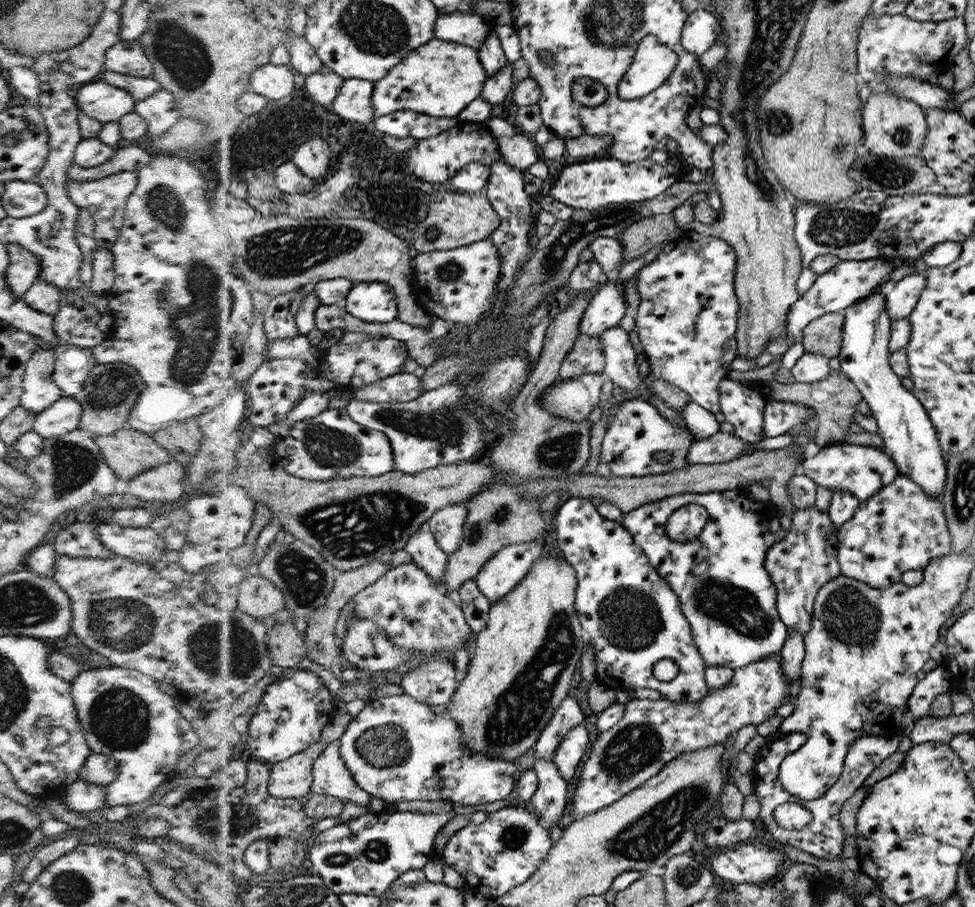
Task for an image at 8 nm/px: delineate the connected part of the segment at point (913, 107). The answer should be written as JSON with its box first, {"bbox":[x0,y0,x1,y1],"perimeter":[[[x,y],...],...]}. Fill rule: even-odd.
{"bbox":[864,93,927,156],"perimeter":[[[872,93],[864,103],[864,128],[867,139],[864,146],[873,155],[917,156],[921,155],[924,140],[927,139],[927,120],[918,103],[900,95]]]}

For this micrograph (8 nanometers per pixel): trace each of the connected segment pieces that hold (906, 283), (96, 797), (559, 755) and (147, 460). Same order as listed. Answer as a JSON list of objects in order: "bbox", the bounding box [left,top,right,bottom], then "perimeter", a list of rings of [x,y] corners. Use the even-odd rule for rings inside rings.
[{"bbox":[886,272,926,321],"perimeter":[[[914,272],[896,282],[896,286],[886,295],[887,313],[892,321],[907,317],[914,310],[924,287],[926,287],[924,273]]]},{"bbox":[66,779,106,812],"perimeter":[[[76,779],[66,791],[69,808],[77,812],[94,812],[106,806],[104,787],[85,780]]]},{"bbox":[552,725,590,784],"perimeter":[[[578,725],[568,731],[556,749],[552,760],[567,784],[572,784],[572,780],[576,776],[576,768],[582,762],[586,750],[588,750],[588,744],[590,744],[588,730],[584,726]]]},{"bbox":[93,425,170,481],"perimeter":[[[128,425],[114,434],[93,437],[106,464],[119,480],[130,481],[141,472],[170,462],[170,452],[152,439],[152,434],[140,432]]]}]

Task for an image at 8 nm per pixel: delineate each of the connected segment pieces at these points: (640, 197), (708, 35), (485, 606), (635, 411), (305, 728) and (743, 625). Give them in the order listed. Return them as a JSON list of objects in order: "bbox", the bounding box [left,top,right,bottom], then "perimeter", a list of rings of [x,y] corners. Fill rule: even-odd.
[{"bbox":[548,150,678,211],"perimeter":[[[655,150],[640,162],[624,162],[610,156],[591,161],[565,161],[548,195],[566,206],[594,211],[606,206],[652,200],[666,192],[678,180],[678,168],[676,164],[670,164],[670,155]]]},{"bbox":[682,6,718,57],"perimeter":[[[700,6],[688,16],[687,27],[682,34],[683,48],[700,57],[715,45],[718,34],[718,20]]]},{"bbox":[460,579,492,635],"perimeter":[[[474,579],[463,584],[460,595],[468,625],[472,633],[478,635],[487,628],[492,602],[479,591],[478,582]]]},{"bbox":[599,399,694,477],"perimeter":[[[628,399],[620,403],[615,416],[611,420],[602,441],[599,460],[610,468],[613,476],[641,477],[644,475],[661,475],[692,464],[692,462],[687,462],[686,455],[693,440],[694,436],[686,426],[681,426],[681,424],[675,424],[675,421],[668,420],[654,404],[640,399]],[[658,452],[670,454],[671,460],[668,462],[658,461],[658,458],[656,458]]]},{"bbox":[240,667,337,763],"perimeter":[[[294,667],[265,690],[259,711],[243,723],[240,746],[249,757],[280,763],[320,742],[324,728],[334,722],[337,699],[318,674]]]},{"bbox":[622,489,790,669],"perimeter":[[[740,489],[708,492],[696,495],[686,494],[662,499],[624,514],[622,524],[628,524],[632,528],[632,536],[636,536],[636,545],[640,544],[643,552],[648,552],[648,561],[660,568],[660,576],[668,576],[668,584],[672,584],[672,590],[679,597],[679,604],[684,617],[691,624],[695,645],[706,661],[706,667],[723,666],[731,669],[740,669],[747,664],[755,663],[767,656],[774,656],[783,650],[784,643],[790,630],[784,625],[779,612],[776,612],[776,587],[766,569],[768,551],[777,543],[780,543],[786,535],[784,525],[780,522],[781,512],[770,502],[757,502],[747,494],[740,494]],[[690,503],[698,503],[706,508],[708,521],[694,540],[686,543],[674,543],[666,535],[668,518],[681,508]],[[708,562],[708,569],[702,576],[692,576],[691,570],[700,564]]]}]

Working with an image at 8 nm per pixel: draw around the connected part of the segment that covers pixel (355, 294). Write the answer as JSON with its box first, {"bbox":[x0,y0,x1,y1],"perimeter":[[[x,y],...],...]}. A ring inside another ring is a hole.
{"bbox":[345,281,398,323],"perimeter":[[[384,281],[357,283],[345,304],[354,316],[367,322],[384,323],[398,319],[398,295]]]}

